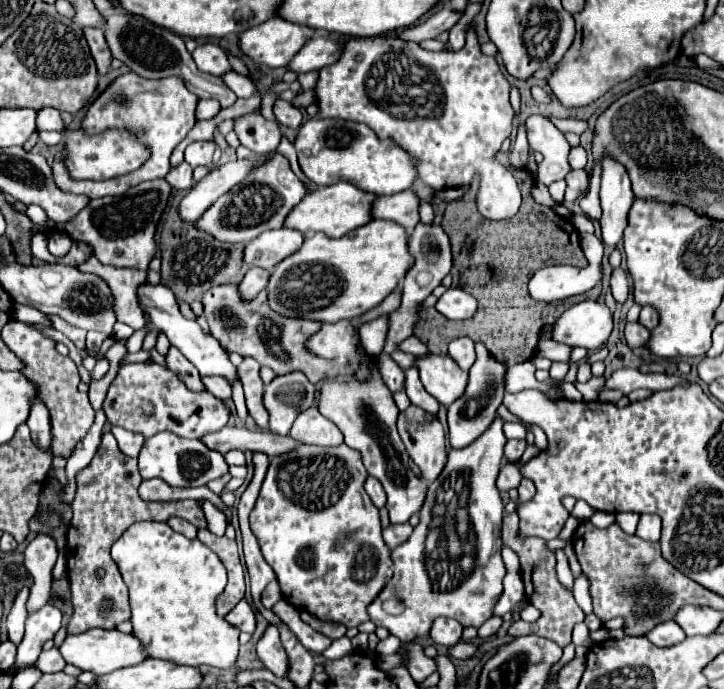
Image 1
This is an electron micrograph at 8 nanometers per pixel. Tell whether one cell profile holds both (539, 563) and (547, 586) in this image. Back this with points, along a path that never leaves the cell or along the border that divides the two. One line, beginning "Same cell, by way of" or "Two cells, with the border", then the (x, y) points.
Same cell, by way of (541, 575)

